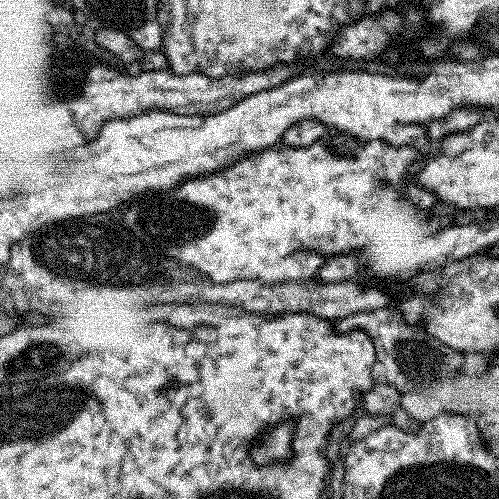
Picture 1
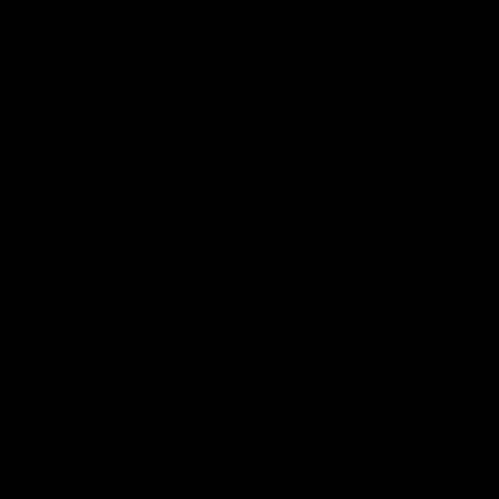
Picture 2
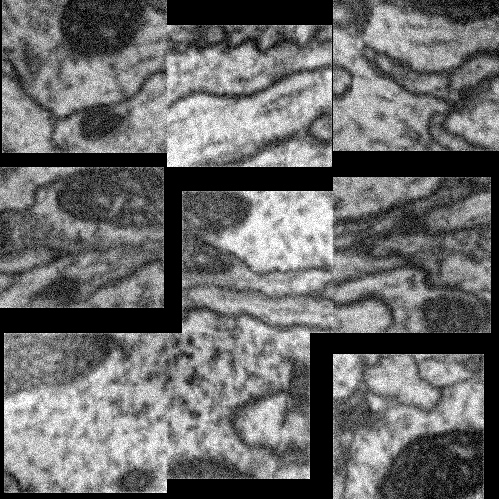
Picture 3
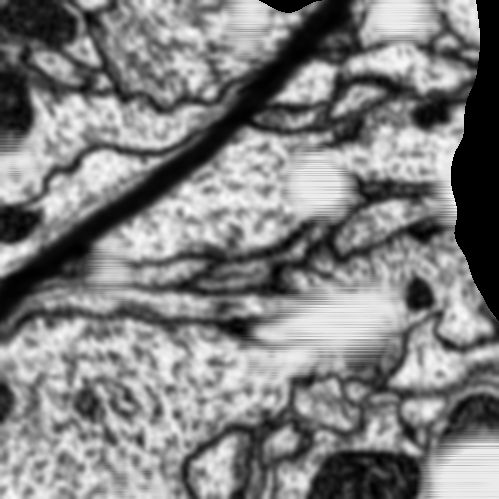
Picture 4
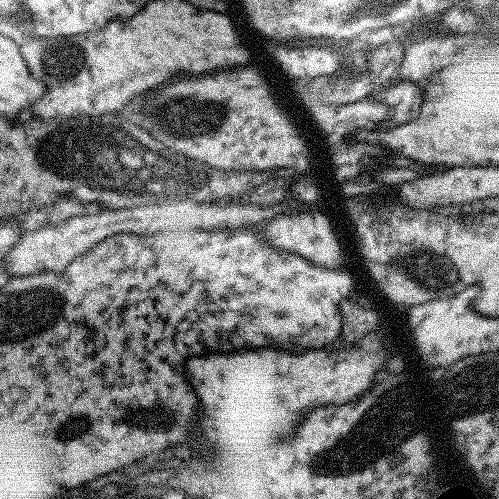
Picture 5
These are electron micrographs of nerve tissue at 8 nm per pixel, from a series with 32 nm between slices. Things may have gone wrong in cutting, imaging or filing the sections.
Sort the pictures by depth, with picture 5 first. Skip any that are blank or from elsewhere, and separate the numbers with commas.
5, 4, 3, 1

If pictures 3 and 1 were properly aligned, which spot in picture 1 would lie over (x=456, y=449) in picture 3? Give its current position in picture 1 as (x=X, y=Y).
(x=445, y=483)

